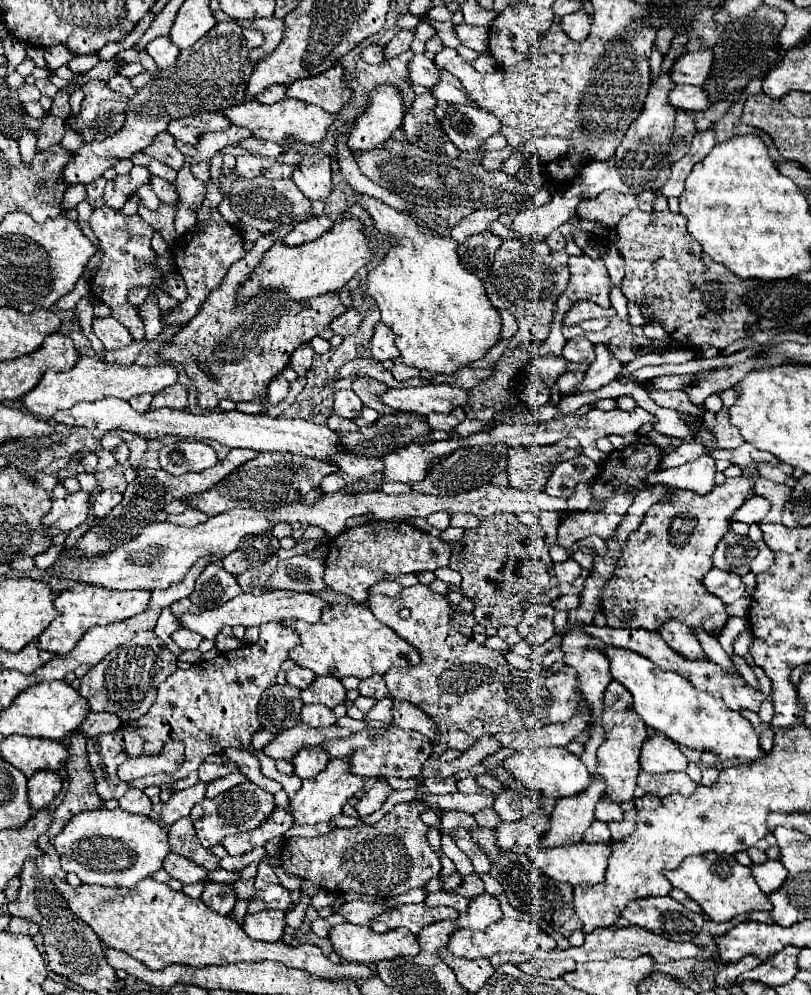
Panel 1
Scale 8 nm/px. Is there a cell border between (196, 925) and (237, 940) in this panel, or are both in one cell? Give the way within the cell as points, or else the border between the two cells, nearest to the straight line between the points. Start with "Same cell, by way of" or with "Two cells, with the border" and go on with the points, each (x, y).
Same cell, by way of (207, 924)

